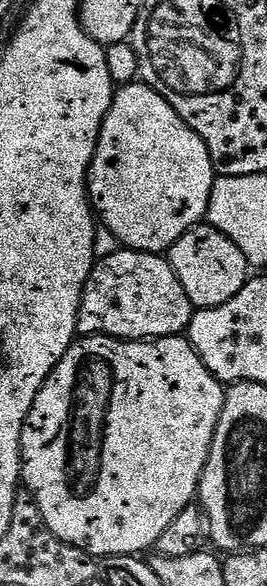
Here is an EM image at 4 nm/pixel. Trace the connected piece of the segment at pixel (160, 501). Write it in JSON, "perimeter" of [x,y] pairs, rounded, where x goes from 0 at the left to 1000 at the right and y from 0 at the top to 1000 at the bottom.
{"perimeter":[[[345,570],[270,584],[243,608],[206,623],[199,635],[139,669],[139,683],[124,683],[124,696],[94,717],[79,744],[86,780],[79,823],[97,841],[131,850],[161,892],[236,925],[273,928],[371,956],[434,952],[457,945],[521,949],[536,945],[532,939],[562,940],[592,927],[603,908],[618,908],[618,901],[633,901],[633,894],[663,887],[663,881],[693,865],[734,855],[745,821],[835,701],[839,671],[839,654],[816,652],[783,635],[783,628],[768,628],[753,608],[719,594],[697,575],[479,580],[408,577],[393,570]]]}

